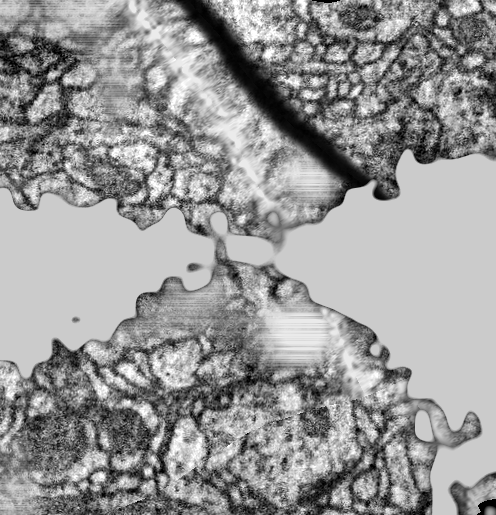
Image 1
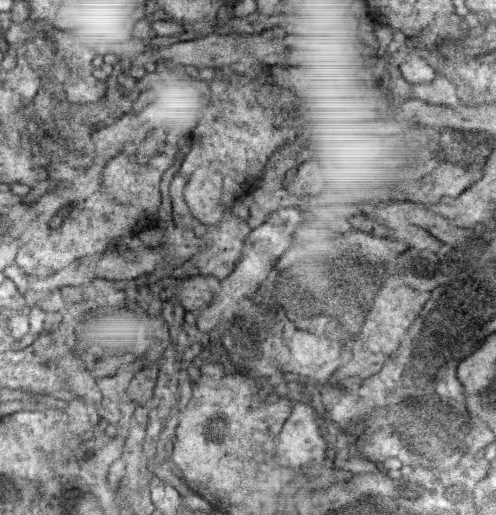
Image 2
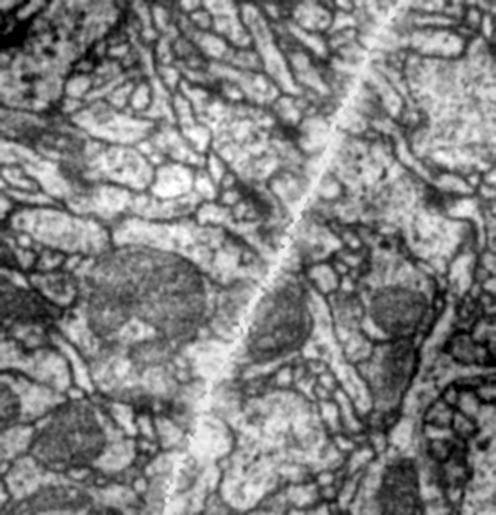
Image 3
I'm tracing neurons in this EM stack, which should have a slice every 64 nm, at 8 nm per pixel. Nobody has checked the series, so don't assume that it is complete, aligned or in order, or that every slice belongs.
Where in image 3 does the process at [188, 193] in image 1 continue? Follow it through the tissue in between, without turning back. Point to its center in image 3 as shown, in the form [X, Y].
[172, 180]

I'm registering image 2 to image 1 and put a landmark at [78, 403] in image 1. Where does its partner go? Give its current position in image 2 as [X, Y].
[413, 391]

